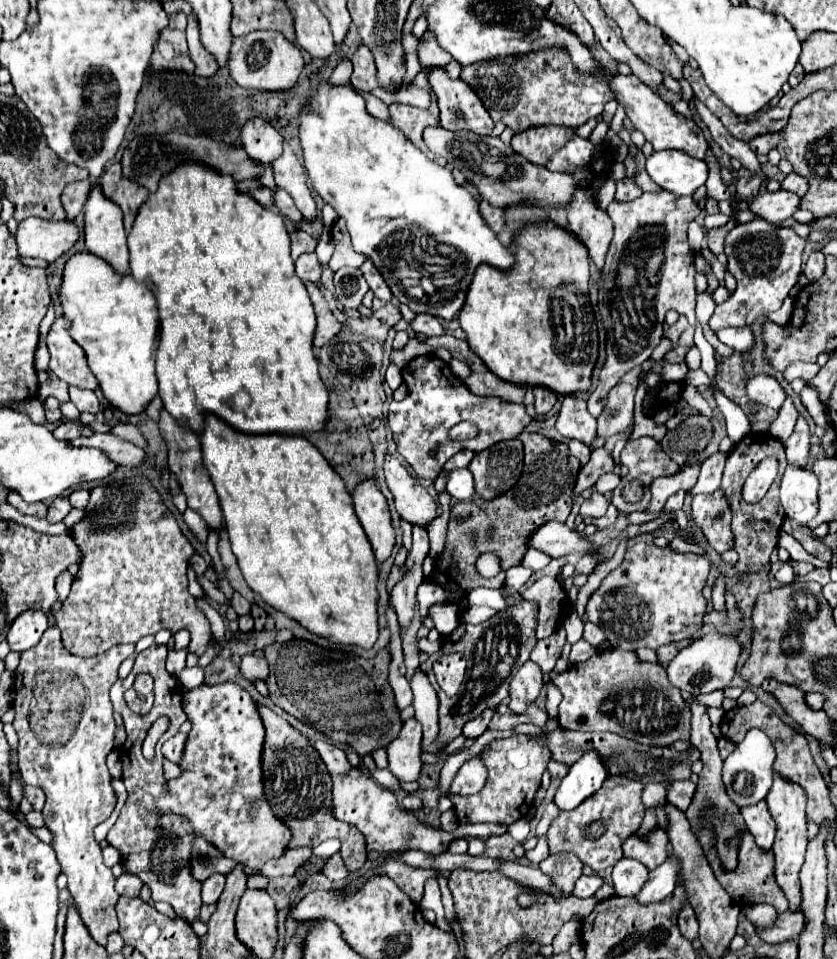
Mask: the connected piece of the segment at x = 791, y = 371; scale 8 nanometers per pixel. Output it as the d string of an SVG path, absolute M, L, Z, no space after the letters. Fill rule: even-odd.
M794 362L785 370L785 380L787 382L793 382L797 378L801 378L805 381L814 378L817 375L819 368L816 363Z

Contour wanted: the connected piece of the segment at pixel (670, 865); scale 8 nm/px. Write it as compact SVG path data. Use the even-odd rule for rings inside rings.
M671 854L661 866L657 866L649 874L649 882L647 886L643 886L641 894L637 896L637 902L653 904L653 902L661 902L667 896L671 896L677 886L679 872L681 872L681 860L677 854Z

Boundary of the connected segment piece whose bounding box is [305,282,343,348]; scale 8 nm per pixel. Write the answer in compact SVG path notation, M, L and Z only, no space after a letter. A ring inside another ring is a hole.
M305 282L307 286L307 292L311 296L311 302L315 306L315 314L317 314L317 334L315 334L315 348L321 348L323 344L327 344L333 336L337 336L343 328L343 324L333 316L333 312L329 310L321 290L317 284L313 282Z

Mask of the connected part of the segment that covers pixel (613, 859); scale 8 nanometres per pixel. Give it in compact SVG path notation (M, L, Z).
M609 776L603 782L601 790L593 794L593 798L587 798L581 806L577 806L577 810L561 812L553 820L547 832L551 854L573 852L595 872L613 868L623 858L623 842L637 832L637 826L641 824L641 818L645 814L645 806L641 802L643 788L645 786L641 782L631 780L627 776Z

